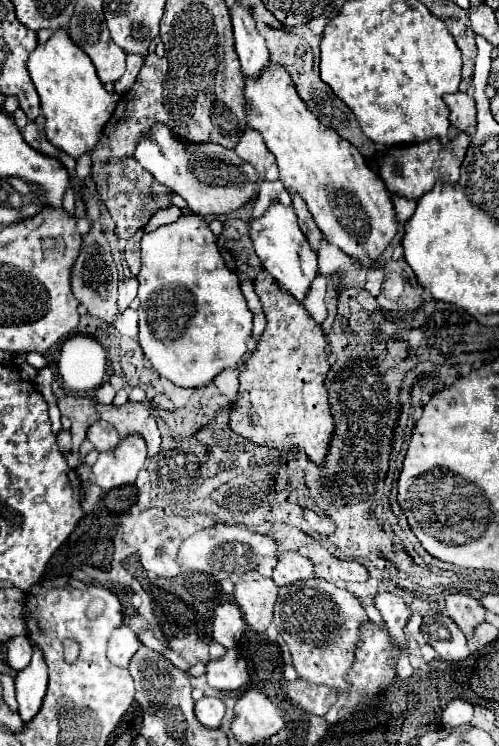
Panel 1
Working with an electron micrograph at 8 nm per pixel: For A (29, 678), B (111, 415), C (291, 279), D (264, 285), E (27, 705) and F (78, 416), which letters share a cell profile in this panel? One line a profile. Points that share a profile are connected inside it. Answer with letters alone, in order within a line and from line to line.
A E
B
C
D
F

